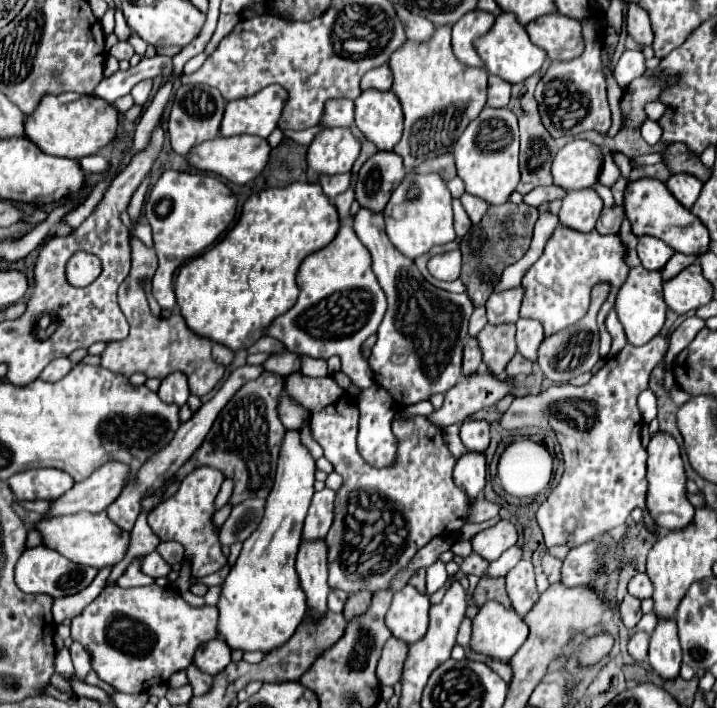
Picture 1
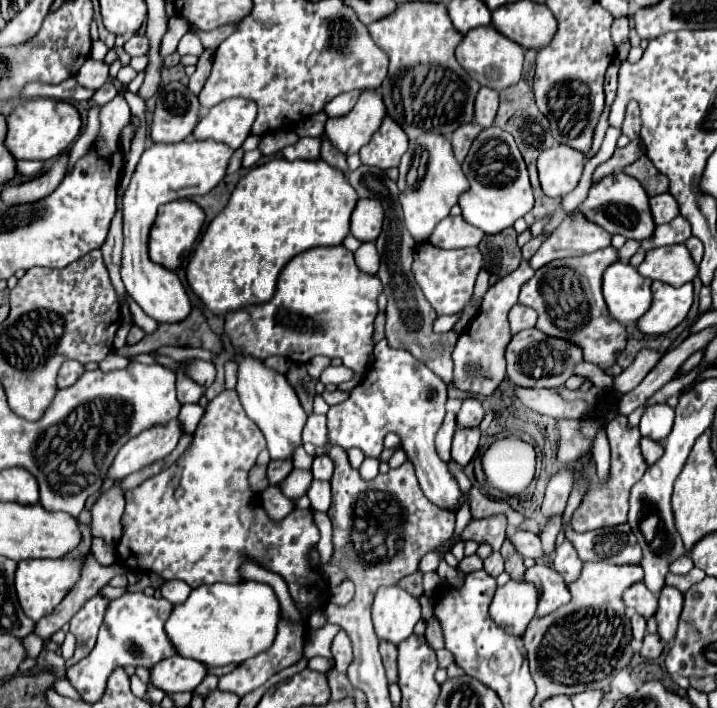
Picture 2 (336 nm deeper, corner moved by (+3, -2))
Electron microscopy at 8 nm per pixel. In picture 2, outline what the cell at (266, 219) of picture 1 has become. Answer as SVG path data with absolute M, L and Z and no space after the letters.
M273 159L263 163L263 167L257 167L239 179L225 209L205 229L187 267L187 281L191 289L215 315L269 301L275 293L277 277L289 259L319 245L331 247L343 243L349 235L349 217L357 205L357 199L359 195L349 185L347 175L341 169L327 165L323 159Z

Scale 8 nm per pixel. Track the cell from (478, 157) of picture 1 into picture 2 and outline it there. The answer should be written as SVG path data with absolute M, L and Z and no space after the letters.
M489 127L479 133L463 161L463 173L469 177L469 191L459 197L461 215L469 225L479 227L485 235L497 235L533 209L533 189L529 183L525 161L517 149L515 139L499 129Z

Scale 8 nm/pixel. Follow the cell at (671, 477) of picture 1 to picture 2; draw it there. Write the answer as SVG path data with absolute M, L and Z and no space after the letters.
M667 403L647 405L643 411L643 417L641 417L639 431L643 437L663 443L667 439L667 435L671 433L673 419L675 419L675 409L669 407Z

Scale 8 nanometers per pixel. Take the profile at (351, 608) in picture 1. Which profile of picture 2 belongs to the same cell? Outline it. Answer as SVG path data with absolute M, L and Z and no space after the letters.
M381 641L379 643L379 653L383 657L383 667L385 667L389 683L397 683L399 673L397 673L397 649L395 649L395 645L387 643L387 641Z

